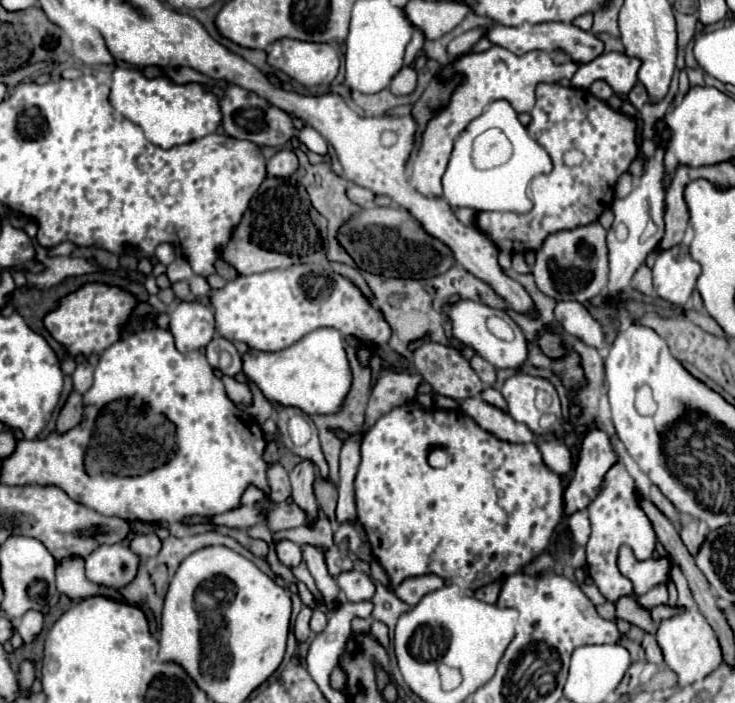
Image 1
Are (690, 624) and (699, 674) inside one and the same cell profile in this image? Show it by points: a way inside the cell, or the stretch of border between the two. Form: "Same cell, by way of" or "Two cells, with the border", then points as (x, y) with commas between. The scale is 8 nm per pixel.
Same cell, by way of (706, 661)

